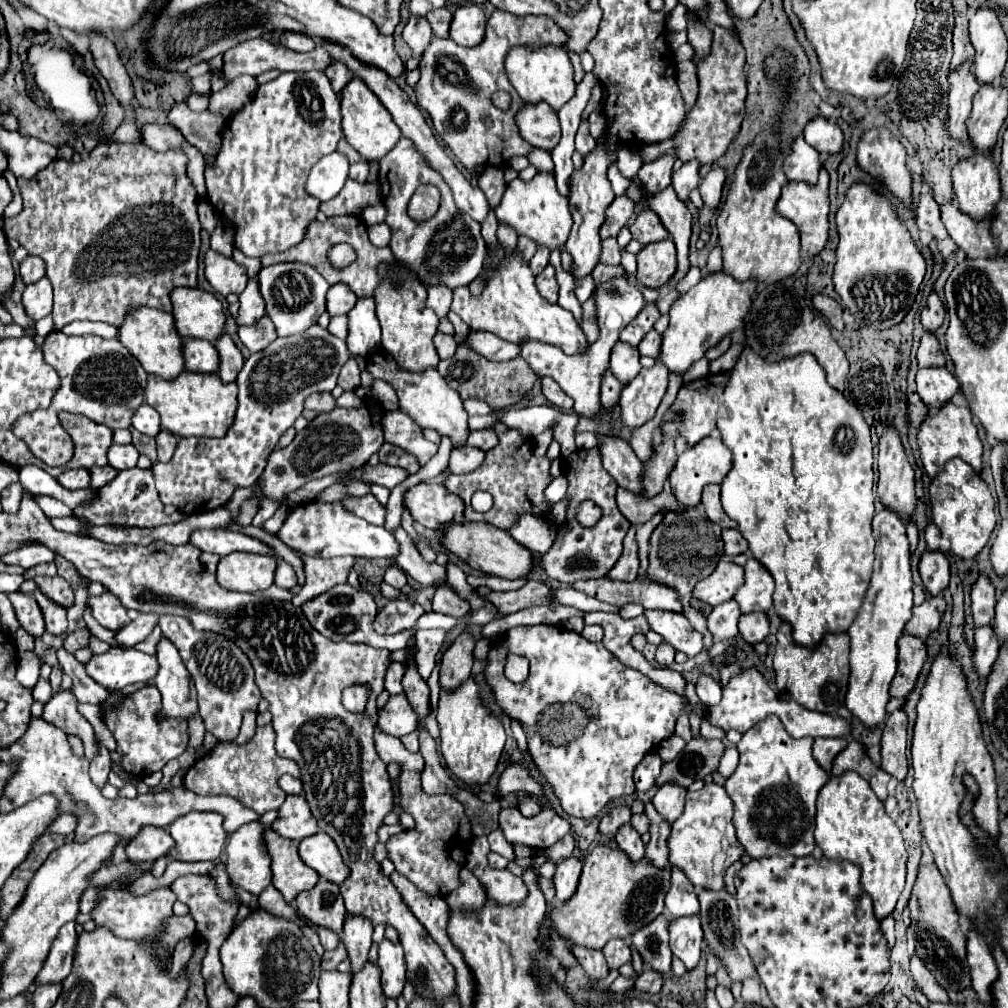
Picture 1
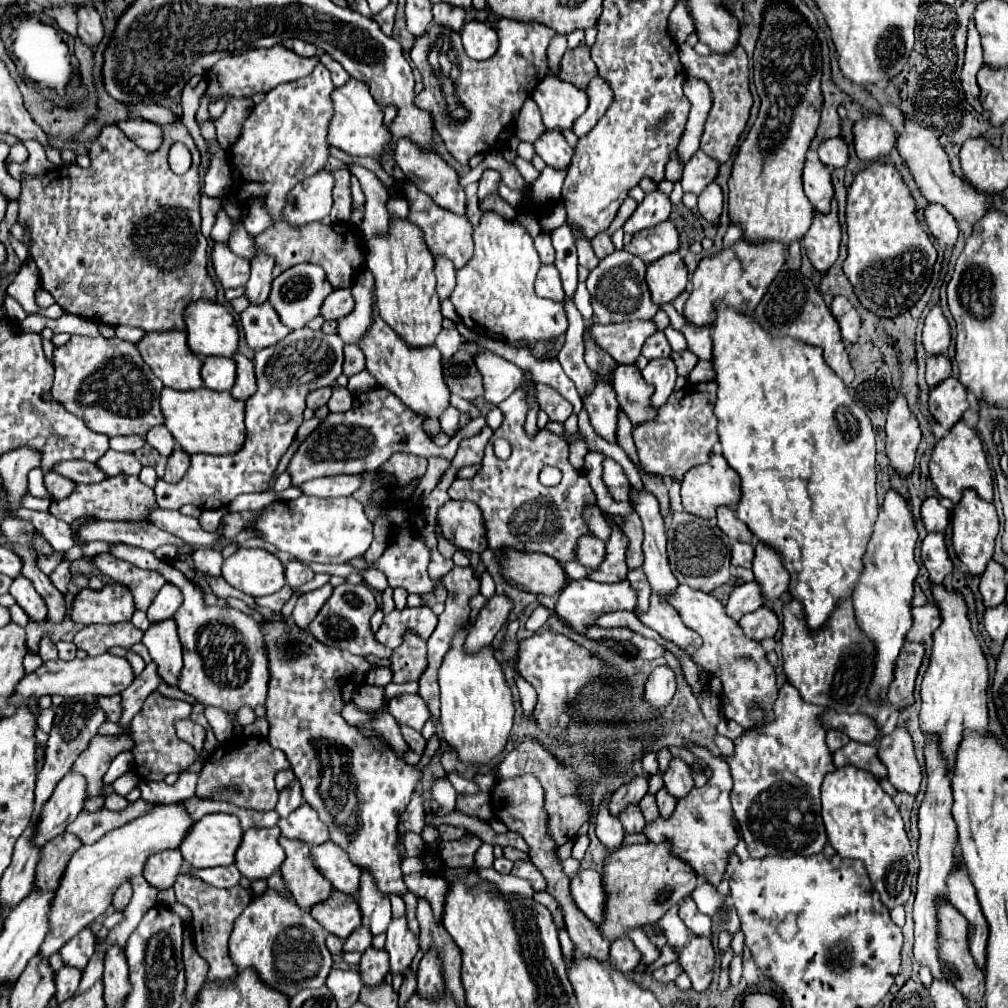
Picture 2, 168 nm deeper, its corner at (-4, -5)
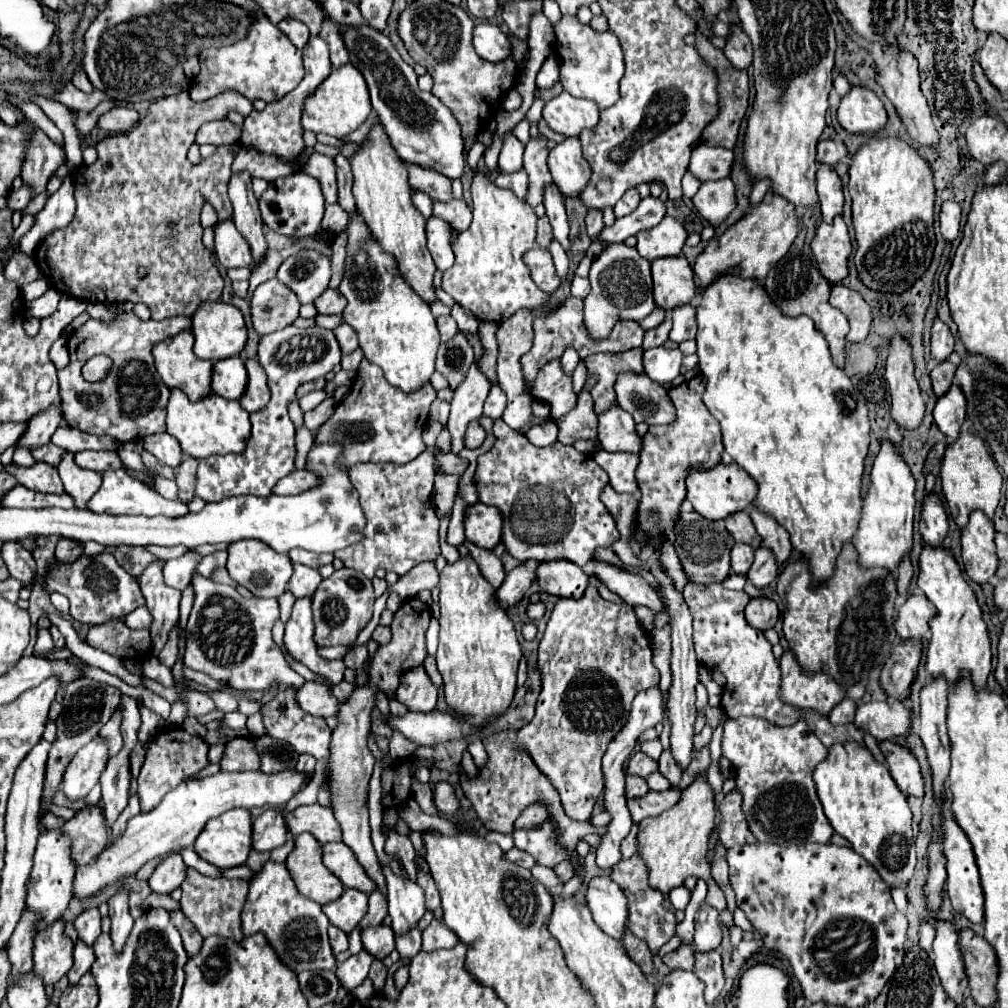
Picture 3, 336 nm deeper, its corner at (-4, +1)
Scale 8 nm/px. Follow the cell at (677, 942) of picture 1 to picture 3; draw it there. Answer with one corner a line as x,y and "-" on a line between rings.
714,951
714,953
696,953
694,959
696,959
694,973
698,975
700,981
704,981
704,985
706,985
704,997
706,997
706,1003
712,1005
712,1001
718,997
718,993
724,987
720,953
718,951

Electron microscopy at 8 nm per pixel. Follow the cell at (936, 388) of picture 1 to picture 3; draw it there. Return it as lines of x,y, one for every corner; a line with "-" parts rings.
952,383
952,387
936,401
934,421
936,421
938,429
954,441
960,433
964,417
966,417
966,397
964,397
960,385

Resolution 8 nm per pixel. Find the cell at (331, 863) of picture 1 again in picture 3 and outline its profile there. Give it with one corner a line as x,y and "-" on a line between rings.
344,843
322,845
322,861
336,877
340,877
340,881
346,887
358,889
366,895
370,895
376,889
374,881
368,879
362,865
356,861
356,855

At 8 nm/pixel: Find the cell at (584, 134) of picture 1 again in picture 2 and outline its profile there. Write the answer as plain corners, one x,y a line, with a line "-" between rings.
600,75
590,79
590,83
586,87
586,95
588,95
590,105
588,105
586,113
582,115
582,119
578,119
578,123
574,123
574,133
578,137
586,135
586,131
590,131
598,123
598,119
606,113
606,109
614,101
614,93
612,93
608,81

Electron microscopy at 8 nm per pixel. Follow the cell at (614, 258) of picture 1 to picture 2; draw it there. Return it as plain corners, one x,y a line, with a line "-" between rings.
606,231
598,233
598,235
594,237
594,241
592,241
592,249
594,249
594,253
596,253
598,259
604,259
606,255
610,255
610,253
614,251
614,245
612,245
612,241
610,241
610,235
608,235

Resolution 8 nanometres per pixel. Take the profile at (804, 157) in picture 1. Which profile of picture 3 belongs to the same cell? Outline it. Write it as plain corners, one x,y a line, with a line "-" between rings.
818,163
816,187
818,187
818,197
820,197
822,219
824,219
826,223
830,223
836,215
842,213
842,205
844,205
842,183
840,183
838,173
836,173
832,167

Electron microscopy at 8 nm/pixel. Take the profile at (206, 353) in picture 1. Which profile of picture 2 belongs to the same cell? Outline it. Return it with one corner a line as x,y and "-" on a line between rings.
204,359
202,367
204,385
212,391
230,391
236,383
236,361
230,359

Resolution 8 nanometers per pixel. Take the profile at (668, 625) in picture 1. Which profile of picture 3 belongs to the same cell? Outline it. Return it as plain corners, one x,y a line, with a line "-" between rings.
594,563
594,575
616,595
620,595
628,605
644,605
654,611
654,615
664,613
662,599
658,597
656,589
644,581
640,575
626,573
618,567
604,565
604,563

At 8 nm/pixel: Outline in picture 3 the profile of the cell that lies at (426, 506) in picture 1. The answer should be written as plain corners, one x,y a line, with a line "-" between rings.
484,503
468,505
464,509
464,533
466,541
484,549
492,549
494,545
500,543
502,533
500,511

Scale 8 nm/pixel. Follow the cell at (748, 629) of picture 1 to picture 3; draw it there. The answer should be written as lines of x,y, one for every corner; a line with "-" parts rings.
766,597
750,599
750,603
746,605
746,621
758,631
772,629
778,621
776,603
772,599
766,599

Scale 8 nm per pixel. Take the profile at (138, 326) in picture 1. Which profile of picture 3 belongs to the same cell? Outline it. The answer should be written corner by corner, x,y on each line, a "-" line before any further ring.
182,331
178,335
174,335
172,339
166,339
166,341
160,341
154,345
152,349
152,355
154,355
154,361
156,361
156,369
162,377
162,381
168,385
168,387
178,387
182,389
190,401
198,401
198,397
204,397
210,393
210,377
212,377
212,361
202,361
194,355
192,351
192,345
194,345
194,335
192,331

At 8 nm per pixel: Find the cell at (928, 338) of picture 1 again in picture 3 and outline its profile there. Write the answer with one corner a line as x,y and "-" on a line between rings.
942,361
942,363
938,363
938,365
930,371
932,389
934,389
936,397
940,397
940,395
946,393
946,389
952,385
954,373
956,373
956,365
954,365
952,361

